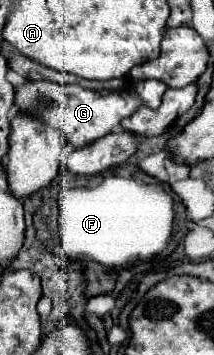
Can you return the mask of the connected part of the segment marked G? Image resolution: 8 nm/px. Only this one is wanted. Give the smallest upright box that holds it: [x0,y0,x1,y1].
[16,79,168,149]

